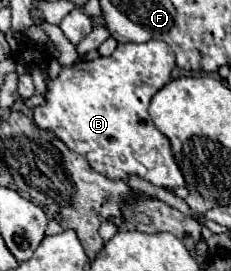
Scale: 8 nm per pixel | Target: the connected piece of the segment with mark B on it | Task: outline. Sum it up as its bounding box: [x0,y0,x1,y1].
[34,40,184,188]

